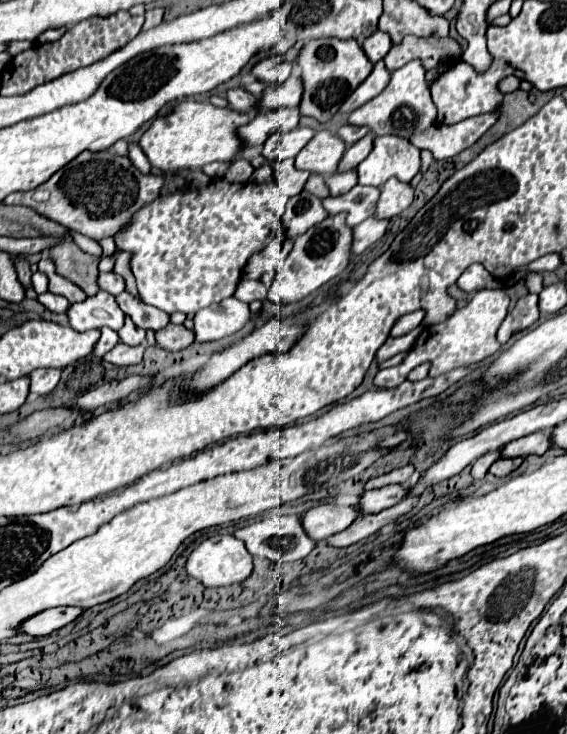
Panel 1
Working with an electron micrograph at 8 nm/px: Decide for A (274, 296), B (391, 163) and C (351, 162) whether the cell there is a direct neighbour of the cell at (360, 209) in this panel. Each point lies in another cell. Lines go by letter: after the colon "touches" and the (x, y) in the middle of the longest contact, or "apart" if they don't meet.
A: touches (344, 219)
B: touches (368, 185)
C: apart

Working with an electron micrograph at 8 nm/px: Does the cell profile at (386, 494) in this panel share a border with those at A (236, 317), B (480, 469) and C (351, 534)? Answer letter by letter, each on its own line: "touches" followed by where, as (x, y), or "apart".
A: apart
B: apart
C: touches (386, 508)

